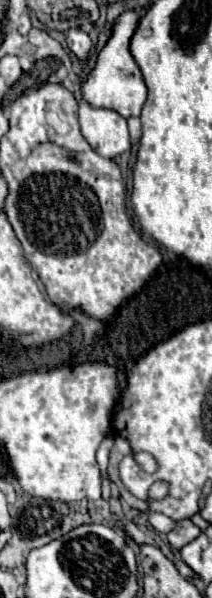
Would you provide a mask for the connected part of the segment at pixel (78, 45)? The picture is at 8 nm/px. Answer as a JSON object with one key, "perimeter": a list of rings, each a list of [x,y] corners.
{"perimeter":[[[69,30],[67,32],[67,48],[77,56],[79,62],[85,62],[93,44],[91,44],[89,34],[85,34],[81,30]]]}

